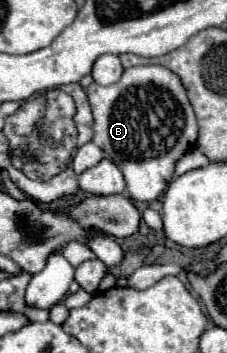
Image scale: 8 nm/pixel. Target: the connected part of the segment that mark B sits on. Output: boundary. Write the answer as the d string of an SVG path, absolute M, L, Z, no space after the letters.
M133 66L111 86L93 82L87 98L95 118L93 142L123 172L129 198L137 202L161 198L177 160L197 140L197 120L179 76L163 66Z

